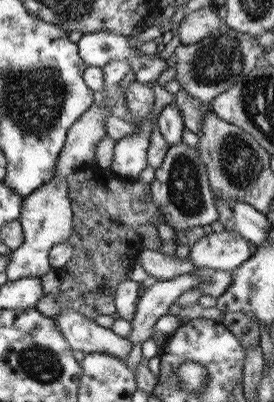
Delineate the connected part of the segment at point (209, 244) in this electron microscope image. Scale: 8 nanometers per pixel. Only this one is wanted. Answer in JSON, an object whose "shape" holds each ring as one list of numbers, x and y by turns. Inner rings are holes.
{"shape":[[224,229,220,232,213,231,211,235,203,236,195,240,190,245,188,253,188,259,193,262,194,270,195,268,208,268,209,270,232,271,241,263,244,263,250,256,249,243,238,234]]}

